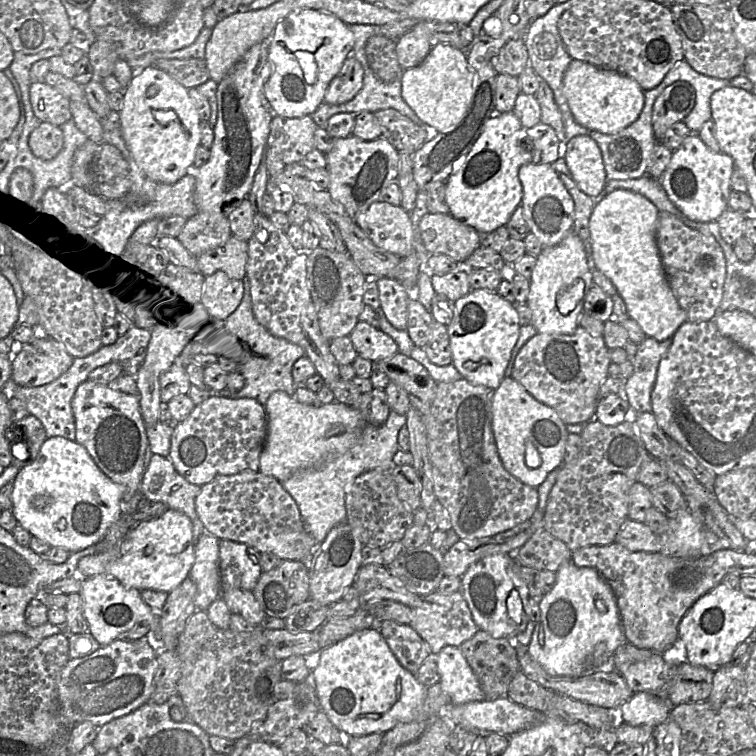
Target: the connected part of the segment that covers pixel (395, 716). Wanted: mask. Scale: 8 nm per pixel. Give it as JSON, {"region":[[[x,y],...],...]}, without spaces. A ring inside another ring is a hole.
{"region":[[[364,629],[353,633],[347,638],[321,649],[319,655],[319,663],[312,670],[312,682],[315,682],[315,691],[319,697],[320,711],[323,711],[331,723],[343,734],[344,739],[350,736],[365,736],[373,733],[384,734],[399,723],[410,723],[415,721],[429,721],[432,718],[425,718],[423,708],[427,695],[427,688],[419,683],[416,676],[405,669],[397,660],[386,640],[380,631],[375,629]]]}

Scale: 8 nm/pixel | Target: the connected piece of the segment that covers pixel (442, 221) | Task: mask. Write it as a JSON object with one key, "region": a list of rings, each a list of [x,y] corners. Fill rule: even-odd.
{"region":[[[425,214],[419,223],[422,243],[431,255],[444,254],[458,263],[481,246],[478,232],[449,214]]]}

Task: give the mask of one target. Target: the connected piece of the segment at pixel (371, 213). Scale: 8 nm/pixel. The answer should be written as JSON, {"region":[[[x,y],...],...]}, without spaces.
{"region":[[[376,201],[353,219],[377,247],[400,258],[416,252],[410,213],[401,206]]]}

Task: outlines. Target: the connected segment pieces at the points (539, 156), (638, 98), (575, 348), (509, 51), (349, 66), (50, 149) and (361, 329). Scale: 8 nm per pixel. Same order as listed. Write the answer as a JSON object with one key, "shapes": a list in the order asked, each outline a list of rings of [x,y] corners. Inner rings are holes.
{"shapes":[[[[540,122],[532,128],[527,128],[526,133],[533,142],[534,164],[552,164],[558,159],[560,141],[550,125]]],[[[581,60],[570,62],[563,77],[563,92],[575,121],[603,134],[614,134],[639,117],[644,92],[633,78],[617,71],[600,68]]],[[[580,325],[573,334],[537,333],[516,355],[511,376],[536,400],[553,408],[566,425],[587,423],[595,418],[596,407],[600,400],[600,386],[608,377],[611,363],[609,351],[603,336],[593,336]]],[[[522,37],[509,40],[492,58],[492,65],[497,74],[518,77],[529,65],[528,50]]],[[[349,55],[339,72],[330,81],[324,95],[324,102],[332,105],[348,102],[362,88],[363,76],[361,63],[353,55]]],[[[40,122],[29,136],[29,147],[34,156],[42,160],[54,158],[64,143],[60,127],[47,122]]],[[[359,321],[349,336],[358,356],[372,362],[399,352],[396,342],[388,334],[367,322]]]]}

